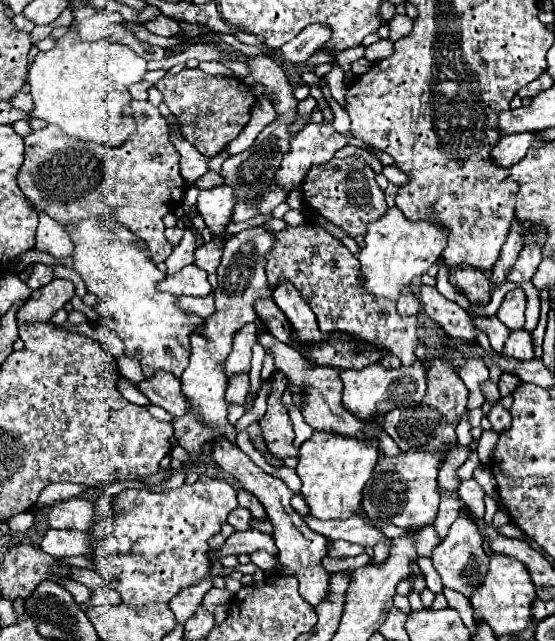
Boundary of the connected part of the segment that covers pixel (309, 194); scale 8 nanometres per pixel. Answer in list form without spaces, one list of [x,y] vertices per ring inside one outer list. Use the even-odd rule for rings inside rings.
[[[360,156],[334,160],[334,164],[326,162],[320,166],[314,166],[310,174],[306,172],[302,180],[302,194],[306,194],[306,208],[310,204],[310,212],[320,214],[334,226],[342,228],[348,236],[358,236],[366,232],[368,222],[380,218],[386,212],[386,200],[384,192],[378,188],[374,180],[374,172],[368,166],[368,162]],[[324,168],[324,172],[322,172]]]

